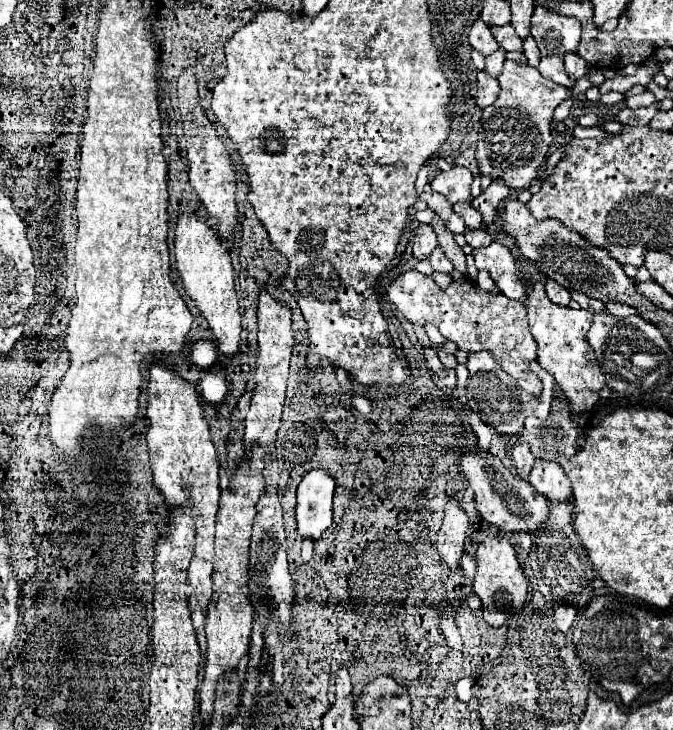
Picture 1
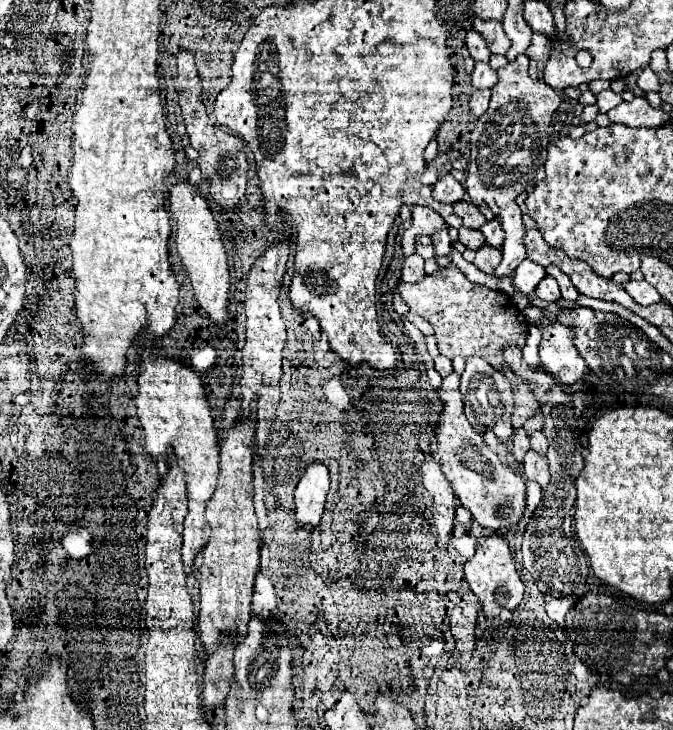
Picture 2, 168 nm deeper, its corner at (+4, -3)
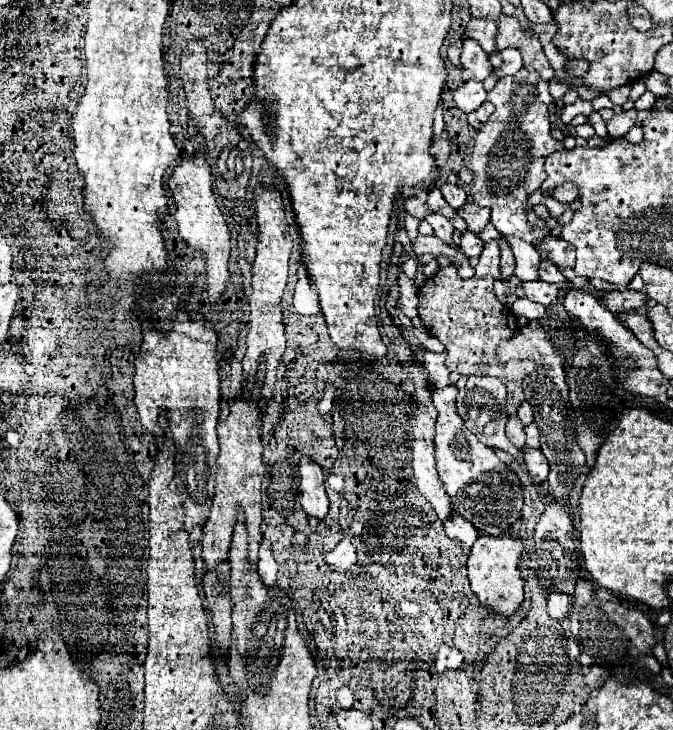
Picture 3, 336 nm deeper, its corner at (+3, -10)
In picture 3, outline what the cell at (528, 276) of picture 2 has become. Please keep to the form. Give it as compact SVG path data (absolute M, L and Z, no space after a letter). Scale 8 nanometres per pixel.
M508 239L508 243L512 245L514 257L516 257L516 271L514 271L514 275L518 279L522 279L522 283L540 279L538 277L540 257L534 251L534 247L530 243L526 243L526 241L520 241L520 239Z

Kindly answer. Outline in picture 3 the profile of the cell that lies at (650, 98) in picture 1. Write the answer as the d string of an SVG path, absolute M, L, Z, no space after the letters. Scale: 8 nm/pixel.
M636 109L622 111L608 121L608 133L610 137L624 137L634 125L636 125Z

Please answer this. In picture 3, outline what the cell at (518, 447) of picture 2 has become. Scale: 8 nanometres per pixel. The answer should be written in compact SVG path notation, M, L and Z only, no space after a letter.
M510 417L510 419L508 419L506 435L508 435L508 439L510 439L520 451L524 451L524 445L526 445L526 433L524 433L524 427L522 427L520 419L516 419L516 417Z

